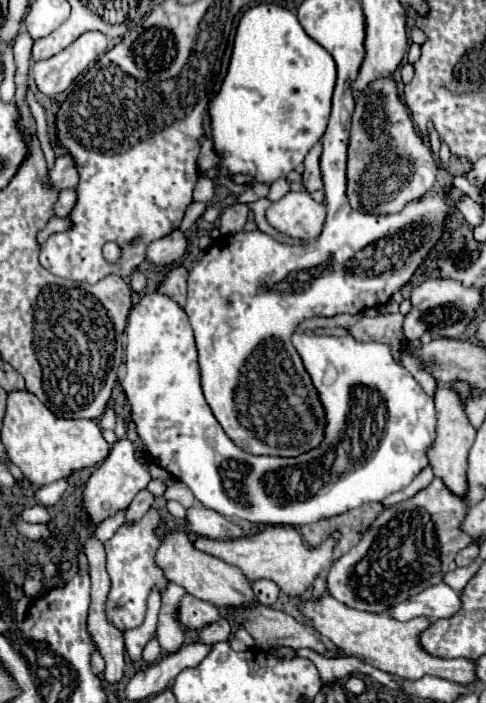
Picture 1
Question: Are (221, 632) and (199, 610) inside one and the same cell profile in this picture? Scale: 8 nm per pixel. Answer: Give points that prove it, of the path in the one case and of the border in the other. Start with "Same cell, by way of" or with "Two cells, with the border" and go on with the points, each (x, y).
Two cells, with the border (196, 634), (201, 629), (203, 629), (203, 627), (206, 627), (211, 623), (216, 623), (224, 614)

